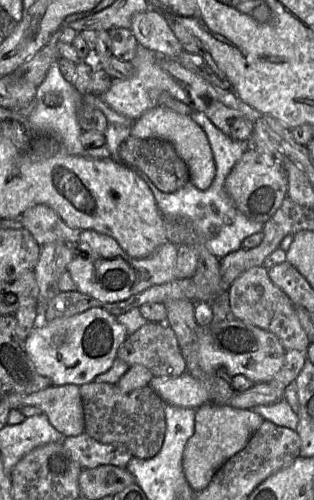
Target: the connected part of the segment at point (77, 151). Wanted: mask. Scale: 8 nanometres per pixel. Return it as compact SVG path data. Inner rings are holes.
M59 60L51 65L43 82L37 87L35 98L36 107L28 116L29 131L34 133L34 137L36 135L52 137L71 155L80 155L93 159L105 159L111 157L110 151L106 145L91 150L85 150L83 148L80 142L82 129L77 119L77 110L81 104L89 102L84 95L77 91L72 83L64 79L59 68ZM48 94L54 94L58 97L58 104L56 106L48 106L44 103L44 98Z

